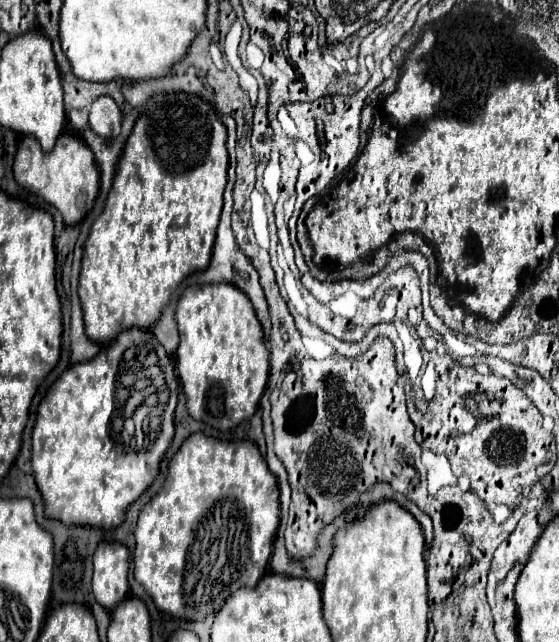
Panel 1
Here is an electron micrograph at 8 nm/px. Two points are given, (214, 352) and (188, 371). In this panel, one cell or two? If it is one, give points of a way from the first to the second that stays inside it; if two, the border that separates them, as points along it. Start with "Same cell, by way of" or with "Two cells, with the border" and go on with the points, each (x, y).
Same cell, by way of (191, 365)

